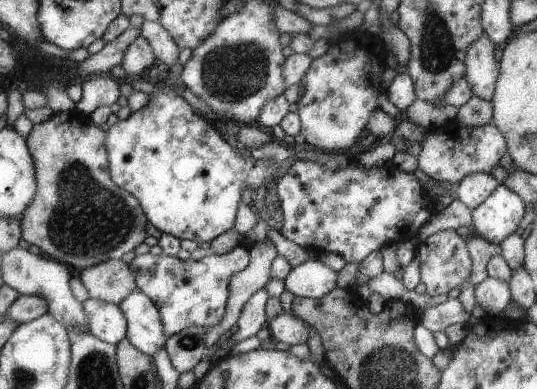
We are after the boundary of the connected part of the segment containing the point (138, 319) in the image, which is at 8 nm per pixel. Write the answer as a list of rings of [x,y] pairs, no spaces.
[[[139,289],[132,292],[126,300],[119,305],[127,321],[128,341],[138,351],[150,357],[166,347],[164,335],[165,326],[159,309],[154,309],[154,302],[148,294]]]

